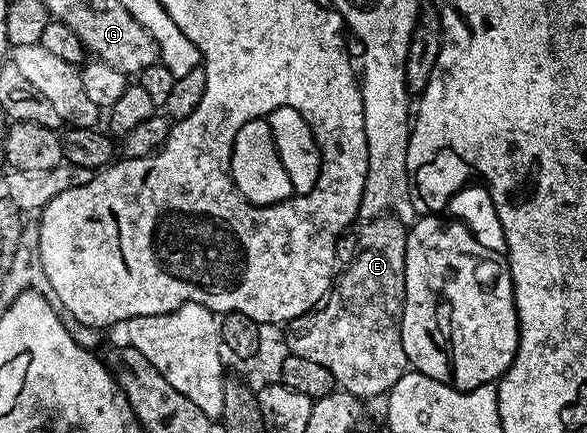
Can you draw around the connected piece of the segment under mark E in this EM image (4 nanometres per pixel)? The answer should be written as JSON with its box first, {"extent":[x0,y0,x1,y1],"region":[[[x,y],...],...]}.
{"extent":[285,216,409,400],"region":[[[394,216],[375,218],[372,222],[363,222],[360,227],[359,235],[355,238],[355,251],[352,252],[347,267],[344,270],[342,267],[341,273],[334,279],[325,301],[314,312],[303,314],[299,318],[294,318],[292,322],[286,323],[285,330],[287,330],[288,346],[286,349],[290,353],[305,356],[305,360],[314,360],[316,364],[322,364],[325,368],[329,368],[338,389],[347,390],[360,400],[368,400],[367,398],[375,398],[378,394],[379,397],[386,395],[387,391],[393,388],[393,384],[397,384],[397,380],[401,380],[401,376],[408,373],[409,370],[409,363],[405,356],[405,348],[401,344],[401,332],[399,331],[399,317],[403,314],[403,293],[405,292],[405,244],[407,243],[408,227]]]}

